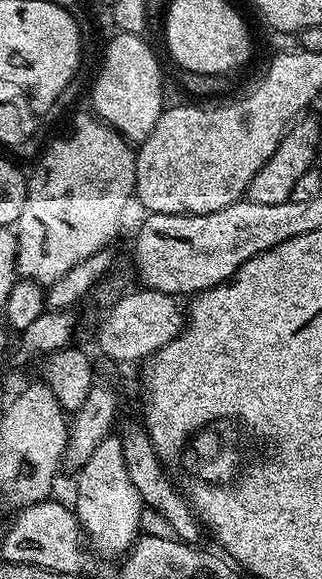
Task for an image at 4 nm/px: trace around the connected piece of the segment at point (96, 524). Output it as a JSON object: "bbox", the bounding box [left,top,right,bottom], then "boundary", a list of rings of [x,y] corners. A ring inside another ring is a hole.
{"bbox":[74,433,146,560],"boundary":[[[110,433],[97,445],[94,453],[90,453],[90,457],[79,464],[80,476],[76,479],[74,502],[76,520],[80,522],[89,548],[97,556],[105,555],[113,560],[128,554],[142,531],[140,514],[146,511],[138,489],[134,489],[130,481],[130,473],[126,473],[123,444],[124,440],[119,434]]]}

